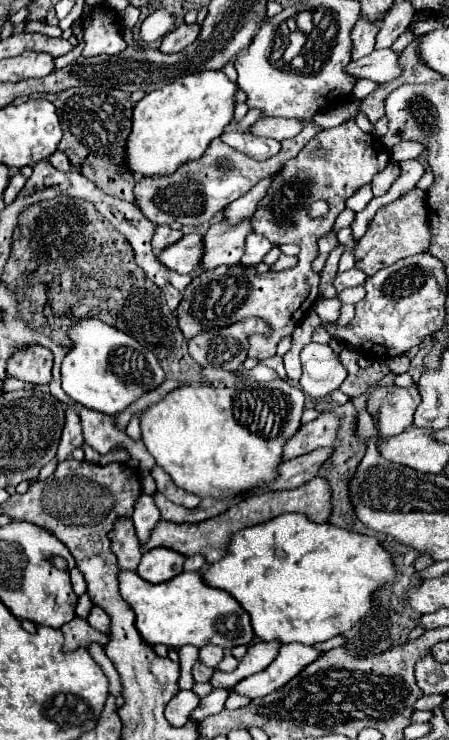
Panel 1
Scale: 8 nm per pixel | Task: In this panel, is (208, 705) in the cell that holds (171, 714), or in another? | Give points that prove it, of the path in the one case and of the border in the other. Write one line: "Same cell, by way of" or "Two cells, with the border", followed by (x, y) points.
Two cells, with the border (189, 721), (190, 714), (198, 707), (198, 704), (200, 704), (201, 699)

